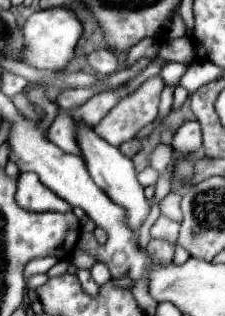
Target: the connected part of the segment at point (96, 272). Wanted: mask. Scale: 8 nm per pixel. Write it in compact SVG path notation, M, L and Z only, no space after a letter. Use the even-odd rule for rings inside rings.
M96 262L94 266L92 266L92 278L94 278L94 282L98 282L98 286L102 286L102 284L106 284L112 276L110 276L110 272L108 272L108 268L102 264L102 262Z

